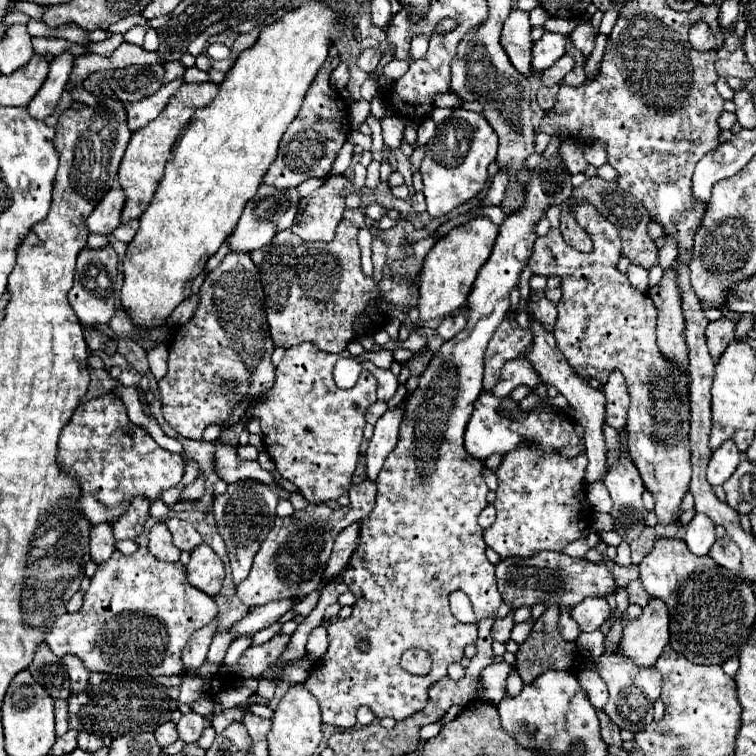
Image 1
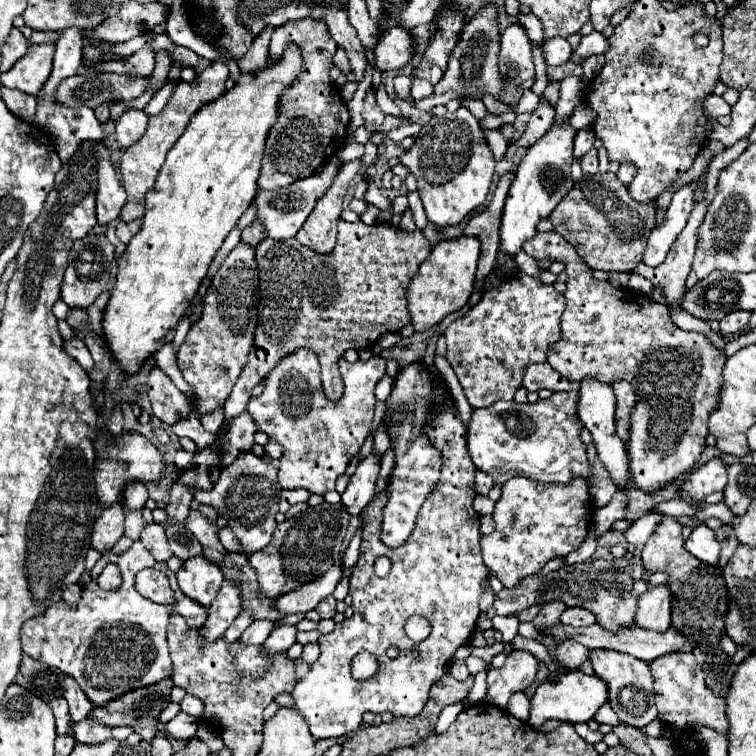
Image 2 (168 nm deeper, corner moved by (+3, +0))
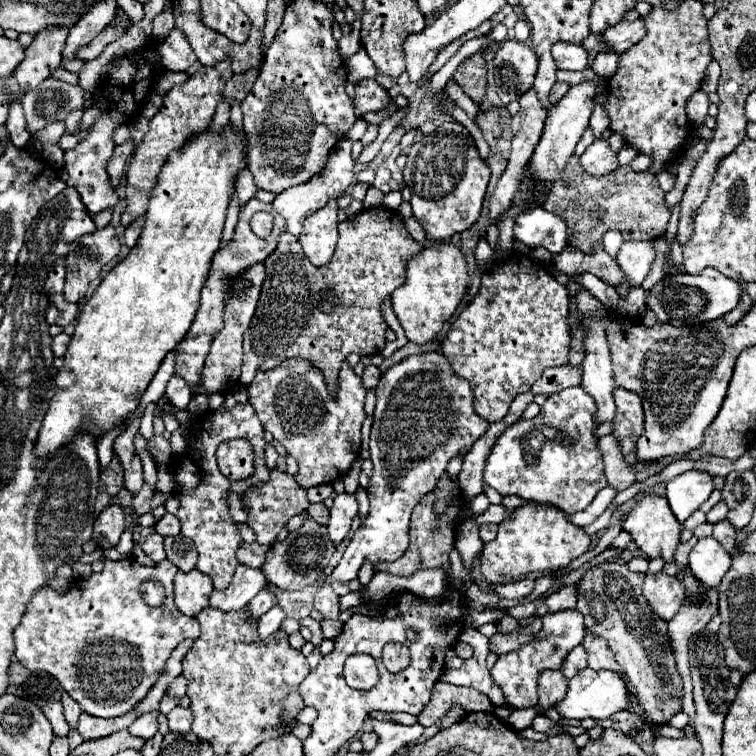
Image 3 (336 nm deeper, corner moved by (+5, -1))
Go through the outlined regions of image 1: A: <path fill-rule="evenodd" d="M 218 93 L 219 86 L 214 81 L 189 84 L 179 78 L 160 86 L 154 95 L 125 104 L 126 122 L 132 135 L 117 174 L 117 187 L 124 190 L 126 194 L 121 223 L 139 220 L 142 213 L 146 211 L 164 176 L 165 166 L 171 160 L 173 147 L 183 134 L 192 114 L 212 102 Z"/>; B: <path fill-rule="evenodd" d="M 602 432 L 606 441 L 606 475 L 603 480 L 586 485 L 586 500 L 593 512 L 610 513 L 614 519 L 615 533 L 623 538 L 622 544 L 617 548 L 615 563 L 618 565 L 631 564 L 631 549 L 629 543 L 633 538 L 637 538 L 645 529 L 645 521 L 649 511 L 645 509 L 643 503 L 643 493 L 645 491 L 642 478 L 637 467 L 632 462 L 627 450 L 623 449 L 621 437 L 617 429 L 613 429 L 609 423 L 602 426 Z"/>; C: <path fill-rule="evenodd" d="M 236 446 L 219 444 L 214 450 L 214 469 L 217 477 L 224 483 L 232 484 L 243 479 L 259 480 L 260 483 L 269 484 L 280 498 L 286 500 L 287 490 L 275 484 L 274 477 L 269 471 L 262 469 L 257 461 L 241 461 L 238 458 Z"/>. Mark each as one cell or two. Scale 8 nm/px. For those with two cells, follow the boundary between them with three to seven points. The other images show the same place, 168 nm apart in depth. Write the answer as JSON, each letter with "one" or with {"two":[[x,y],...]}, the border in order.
{"A":{"two":[[184,83],[168,99],[161,111],[151,121],[132,134]]},"B":{"two":[[603,480],[603,484],[612,502],[611,513]]},"C":"one"}

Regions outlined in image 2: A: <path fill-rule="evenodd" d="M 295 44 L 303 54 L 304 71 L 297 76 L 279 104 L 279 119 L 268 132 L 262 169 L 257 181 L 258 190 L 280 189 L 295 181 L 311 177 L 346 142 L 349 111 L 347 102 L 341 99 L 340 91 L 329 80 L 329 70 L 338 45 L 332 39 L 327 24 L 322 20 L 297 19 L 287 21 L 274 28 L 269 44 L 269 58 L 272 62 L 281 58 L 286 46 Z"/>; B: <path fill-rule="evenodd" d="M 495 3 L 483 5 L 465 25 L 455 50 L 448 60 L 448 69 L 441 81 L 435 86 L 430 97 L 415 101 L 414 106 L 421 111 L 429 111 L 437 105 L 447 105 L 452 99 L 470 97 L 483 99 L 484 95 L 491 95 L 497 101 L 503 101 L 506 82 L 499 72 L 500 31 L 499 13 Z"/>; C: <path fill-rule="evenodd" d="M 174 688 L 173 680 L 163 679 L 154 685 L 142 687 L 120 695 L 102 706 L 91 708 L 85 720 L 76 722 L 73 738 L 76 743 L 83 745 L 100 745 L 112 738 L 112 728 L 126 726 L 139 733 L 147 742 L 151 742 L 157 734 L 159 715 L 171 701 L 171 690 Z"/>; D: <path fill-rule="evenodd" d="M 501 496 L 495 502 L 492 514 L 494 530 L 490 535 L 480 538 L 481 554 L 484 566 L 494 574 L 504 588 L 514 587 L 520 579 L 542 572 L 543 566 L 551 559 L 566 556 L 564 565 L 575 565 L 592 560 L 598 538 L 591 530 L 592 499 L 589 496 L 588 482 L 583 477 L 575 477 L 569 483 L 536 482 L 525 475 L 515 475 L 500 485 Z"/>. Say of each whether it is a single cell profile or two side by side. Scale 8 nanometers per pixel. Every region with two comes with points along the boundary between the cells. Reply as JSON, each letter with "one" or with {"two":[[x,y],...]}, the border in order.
{"A":"one","B":"one","C":{"two":[[87,717],[94,718],[112,727]]},"D":{"two":[[590,528],[587,531],[586,537],[577,548],[565,555]]}}

